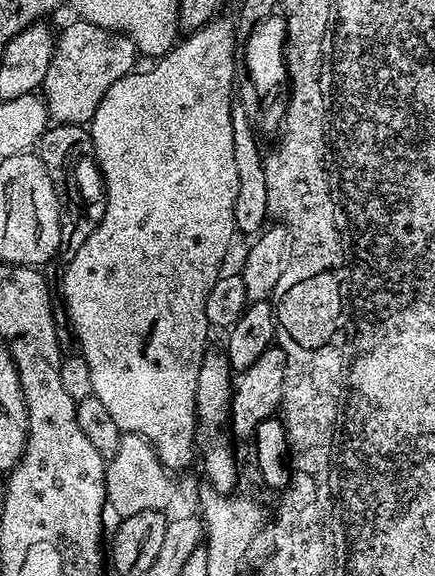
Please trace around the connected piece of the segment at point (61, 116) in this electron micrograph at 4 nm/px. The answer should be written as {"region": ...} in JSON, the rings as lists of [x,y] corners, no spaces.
{"region":[[[74,18],[72,22],[67,24],[62,32],[58,32],[53,44],[53,56],[49,62],[43,84],[43,100],[48,111],[48,118],[54,124],[80,123],[89,125],[92,124],[95,109],[99,109],[99,101],[103,101],[107,89],[111,89],[111,85],[115,85],[115,81],[130,74],[138,66],[139,54],[135,44],[126,35],[110,33],[104,27],[88,23],[85,19]]]}

